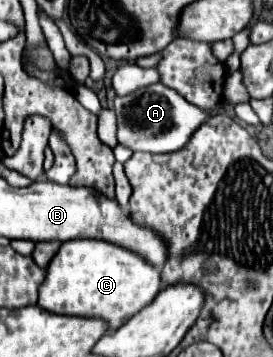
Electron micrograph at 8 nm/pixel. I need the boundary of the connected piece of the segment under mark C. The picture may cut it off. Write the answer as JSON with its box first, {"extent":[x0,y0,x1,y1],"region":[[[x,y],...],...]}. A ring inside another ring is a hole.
{"extent":[38,239,162,333],"region":[[[74,239],[74,241],[62,243],[58,253],[50,261],[46,279],[40,287],[38,305],[60,315],[102,317],[110,323],[110,333],[112,333],[118,327],[122,327],[130,317],[134,317],[140,309],[144,309],[150,301],[154,301],[160,289],[162,289],[162,273],[138,253],[124,249],[116,243],[108,243],[104,239]]]}

